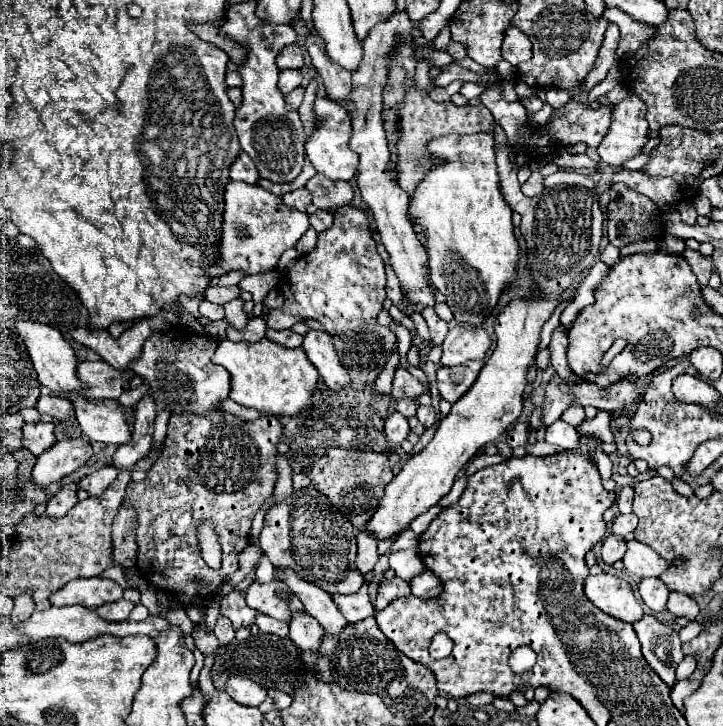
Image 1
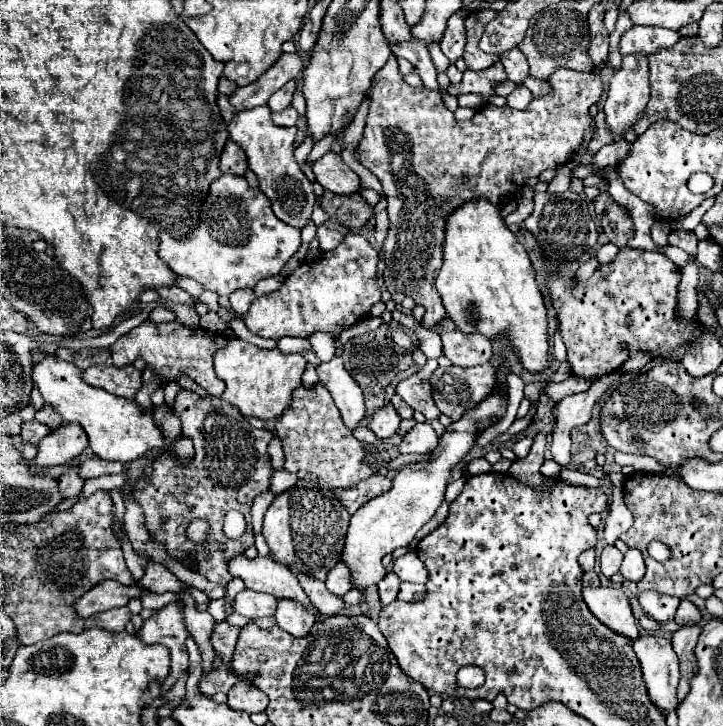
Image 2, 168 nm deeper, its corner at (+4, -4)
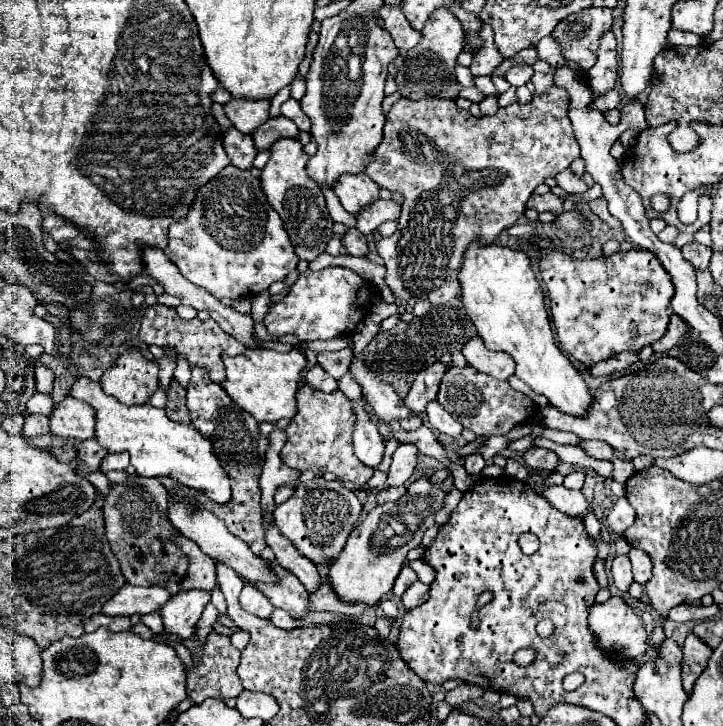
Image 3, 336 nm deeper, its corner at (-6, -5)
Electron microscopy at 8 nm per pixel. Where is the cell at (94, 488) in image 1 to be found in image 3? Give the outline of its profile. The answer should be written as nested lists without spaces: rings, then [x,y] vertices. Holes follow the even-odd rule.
[[[120,452],[120,454],[108,454],[102,464],[100,470],[108,472],[108,470],[126,470],[128,468],[128,452]]]

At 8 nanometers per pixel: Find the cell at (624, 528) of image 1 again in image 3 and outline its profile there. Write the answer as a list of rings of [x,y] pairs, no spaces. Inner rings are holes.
[[[618,498],[616,504],[612,506],[612,510],[606,516],[608,528],[612,532],[616,532],[618,536],[624,534],[624,530],[632,524],[632,520],[634,520],[634,512],[632,512],[632,506],[628,504],[626,498]]]

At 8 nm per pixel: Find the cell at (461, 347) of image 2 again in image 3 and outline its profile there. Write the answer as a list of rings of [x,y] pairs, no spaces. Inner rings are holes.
[[[478,336],[472,338],[462,348],[462,354],[466,356],[466,360],[472,368],[476,368],[478,372],[490,374],[498,380],[508,380],[514,374],[512,358],[502,352],[492,352],[490,348],[486,348],[486,344]]]

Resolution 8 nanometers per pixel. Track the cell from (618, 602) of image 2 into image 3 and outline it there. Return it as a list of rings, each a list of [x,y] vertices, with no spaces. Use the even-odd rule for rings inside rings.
[[[612,596],[604,604],[596,604],[590,608],[590,618],[588,618],[588,628],[594,632],[598,646],[606,656],[612,656],[614,660],[636,660],[646,652],[646,630],[636,612],[618,596]]]

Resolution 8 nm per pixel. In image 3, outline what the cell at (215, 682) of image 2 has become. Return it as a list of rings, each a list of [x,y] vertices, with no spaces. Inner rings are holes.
[[[162,632],[164,640],[170,642],[180,642],[192,652],[192,668],[188,670],[188,698],[194,704],[202,704],[206,698],[216,698],[216,700],[228,700],[228,698],[238,698],[238,694],[244,690],[240,680],[238,680],[238,664],[240,664],[240,650],[236,650],[230,642],[230,638],[225,635],[210,632],[206,636],[206,644],[198,642],[198,636],[194,634],[194,640],[180,640],[174,634]]]

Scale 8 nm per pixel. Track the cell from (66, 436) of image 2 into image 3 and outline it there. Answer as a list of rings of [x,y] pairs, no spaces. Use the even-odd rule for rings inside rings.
[[[68,394],[62,402],[54,404],[50,428],[58,438],[88,440],[94,436],[94,408]]]

